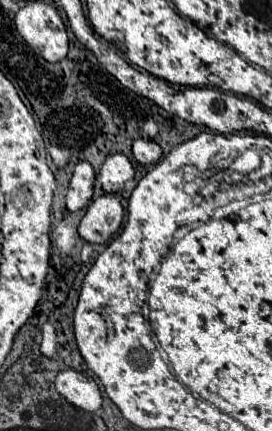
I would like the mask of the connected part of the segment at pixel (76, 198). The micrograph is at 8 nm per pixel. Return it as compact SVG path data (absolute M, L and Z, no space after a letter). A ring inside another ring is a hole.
M79 162L73 168L69 190L67 190L67 210L77 212L85 208L93 198L93 166L89 162Z

